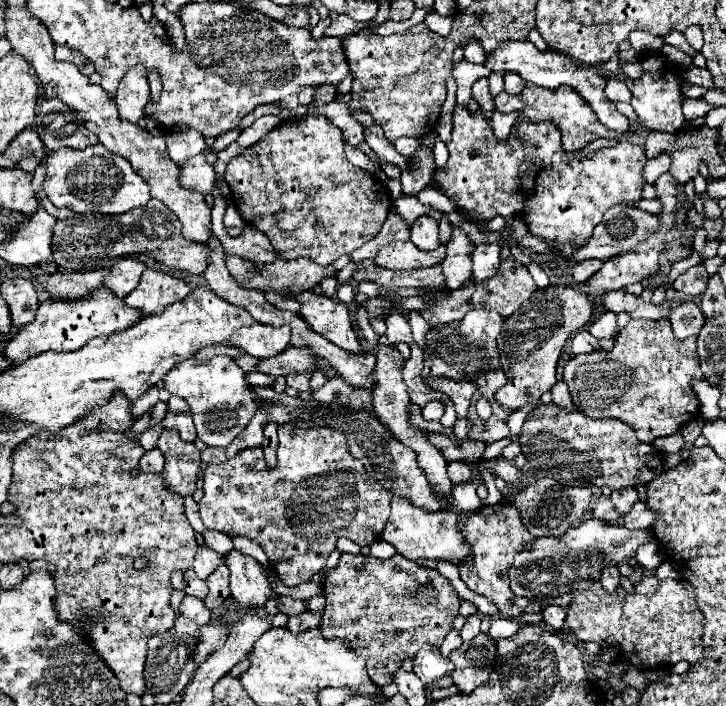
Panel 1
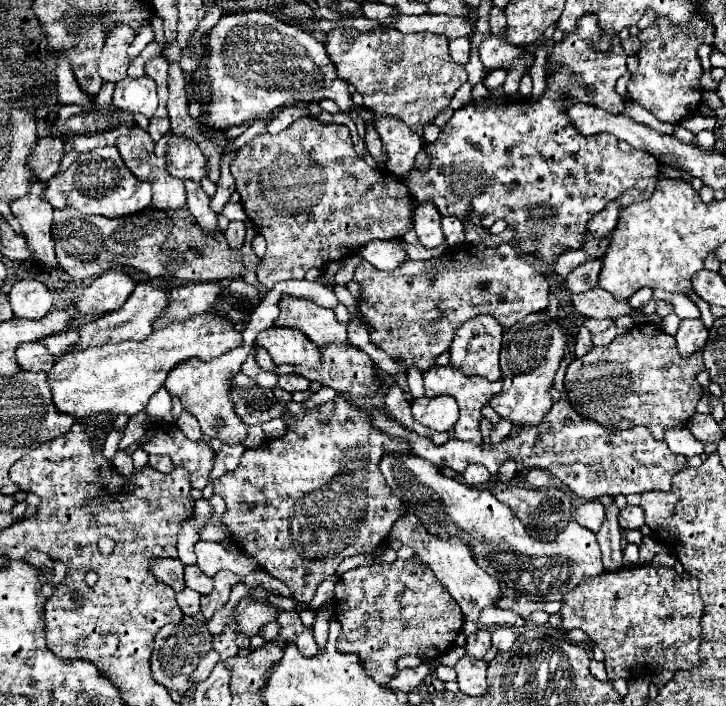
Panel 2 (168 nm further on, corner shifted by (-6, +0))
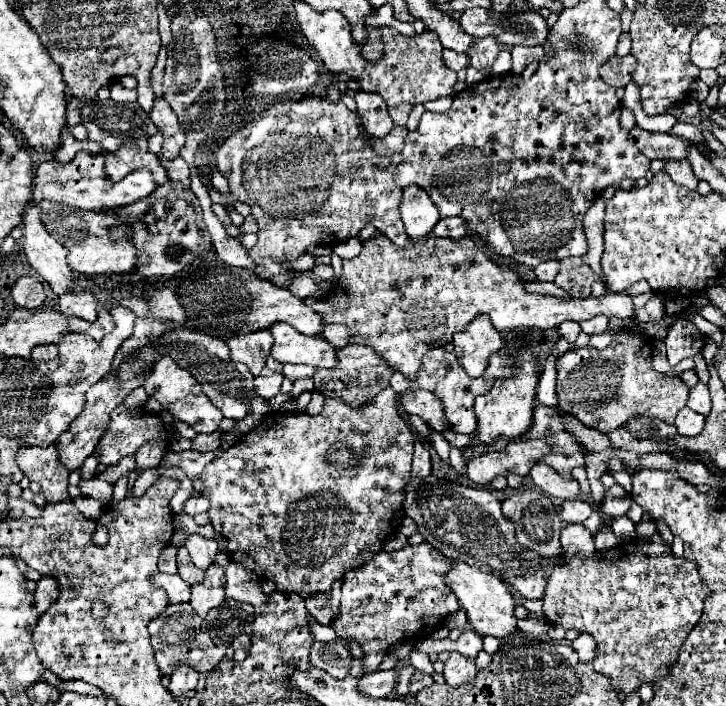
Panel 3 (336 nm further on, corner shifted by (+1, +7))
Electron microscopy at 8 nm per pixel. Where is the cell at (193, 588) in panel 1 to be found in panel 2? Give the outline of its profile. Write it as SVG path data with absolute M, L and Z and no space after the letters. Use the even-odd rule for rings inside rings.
M196 564L194 566L184 566L184 580L186 580L188 588L192 588L200 594L208 594L212 590L212 578L206 578Z

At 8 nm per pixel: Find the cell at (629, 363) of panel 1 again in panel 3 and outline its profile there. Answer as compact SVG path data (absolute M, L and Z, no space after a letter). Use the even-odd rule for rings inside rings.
M625 329L613 335L613 343L605 349L595 349L591 345L569 349L563 357L557 359L557 397L559 409L577 417L587 427L593 427L601 433L611 433L617 427L623 427L627 421L639 415L657 417L665 423L675 423L679 409L687 405L689 387L679 379L679 375L661 375L653 369L653 351L651 341L639 335L639 329Z

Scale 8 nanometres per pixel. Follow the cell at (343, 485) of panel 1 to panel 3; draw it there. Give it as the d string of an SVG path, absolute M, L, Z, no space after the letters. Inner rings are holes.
M387 387L383 389L375 401L369 401L367 405L361 405L361 407L351 407L347 405L345 401L341 401L339 397L327 397L325 395L325 405L323 405L323 411L319 415L309 415L305 411L301 413L293 413L293 415L281 415L281 413L269 413L253 431L249 431L247 435L241 435L237 439L237 443L225 451L221 457L213 459L203 475L201 475L201 481L205 485L205 495L209 497L211 501L211 507L209 507L209 517L211 517L211 525L215 529L215 533L219 533L221 537L227 539L227 553L231 555L231 559L239 561L245 569L251 569L259 579L271 579L279 591L295 591L299 595L309 595L309 593L317 593L317 591L329 591L331 589L331 583L335 579L341 579L343 573L347 569L353 569L353 567L359 567L361 563L355 563L355 557L359 555L361 549L371 549L371 551L381 551L383 549L383 543L399 529L405 513L403 513L403 487L407 485L407 481L411 479L411 457L413 457L413 433L409 431L407 423L399 417L397 413L397 393ZM333 445L347 445L351 447L355 459L355 465L349 467L349 469L339 469L331 459L329 459L329 449Z

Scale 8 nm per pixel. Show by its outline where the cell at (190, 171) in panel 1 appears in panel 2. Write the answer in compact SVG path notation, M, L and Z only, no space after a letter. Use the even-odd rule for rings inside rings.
M170 134L166 150L166 168L172 176L180 180L202 180L206 176L206 158L202 156L198 144L188 136Z

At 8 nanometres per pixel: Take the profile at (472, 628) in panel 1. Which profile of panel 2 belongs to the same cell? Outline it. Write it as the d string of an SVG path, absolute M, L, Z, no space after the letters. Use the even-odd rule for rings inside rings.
M476 630L466 638L466 654L472 658L482 660L484 654L490 650L490 630Z

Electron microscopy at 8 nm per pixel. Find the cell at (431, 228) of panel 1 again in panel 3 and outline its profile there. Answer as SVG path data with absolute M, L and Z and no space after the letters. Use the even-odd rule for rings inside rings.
M409 185L403 189L403 199L401 199L401 217L407 229L409 237L421 239L431 233L435 223L439 221L439 213L427 193L419 189L417 185Z

